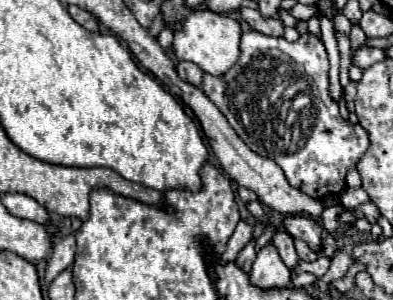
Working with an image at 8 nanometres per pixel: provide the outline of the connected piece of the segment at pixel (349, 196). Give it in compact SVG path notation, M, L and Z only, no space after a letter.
M346 188L342 194L340 194L340 204L344 204L346 208L352 208L352 206L360 206L364 202L368 202L368 194L362 190L362 188Z

